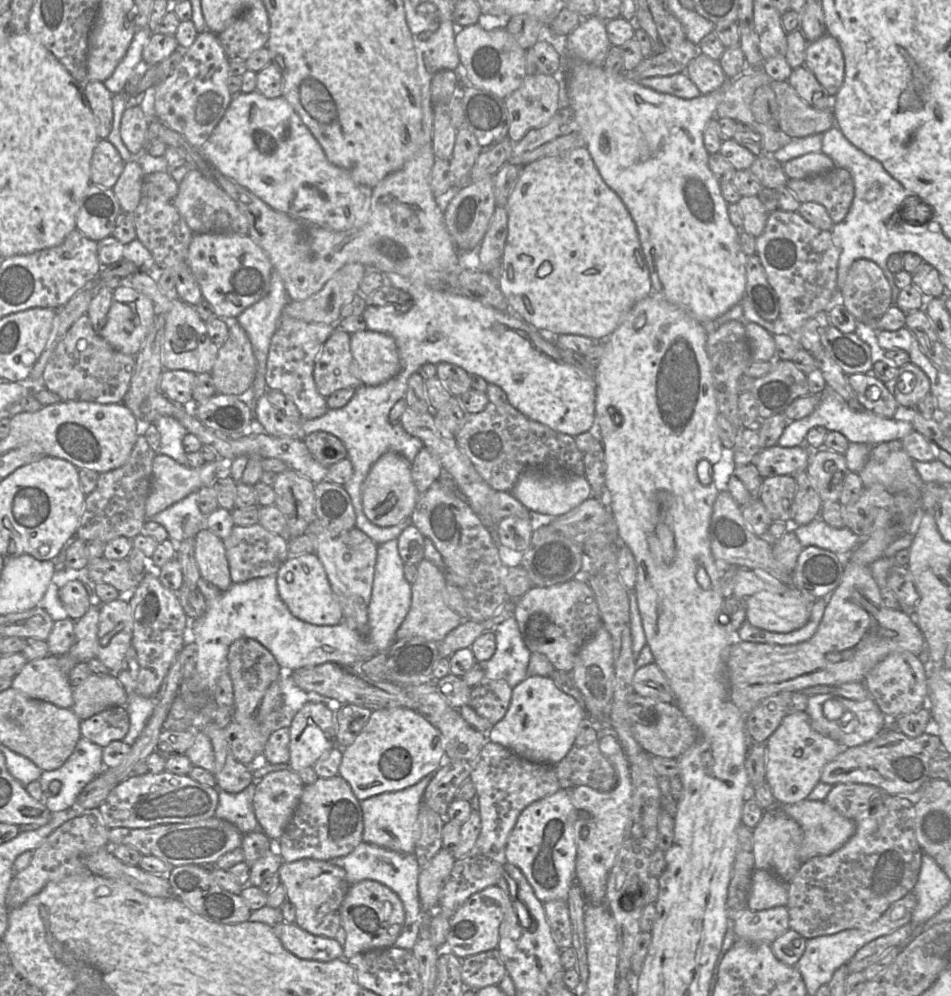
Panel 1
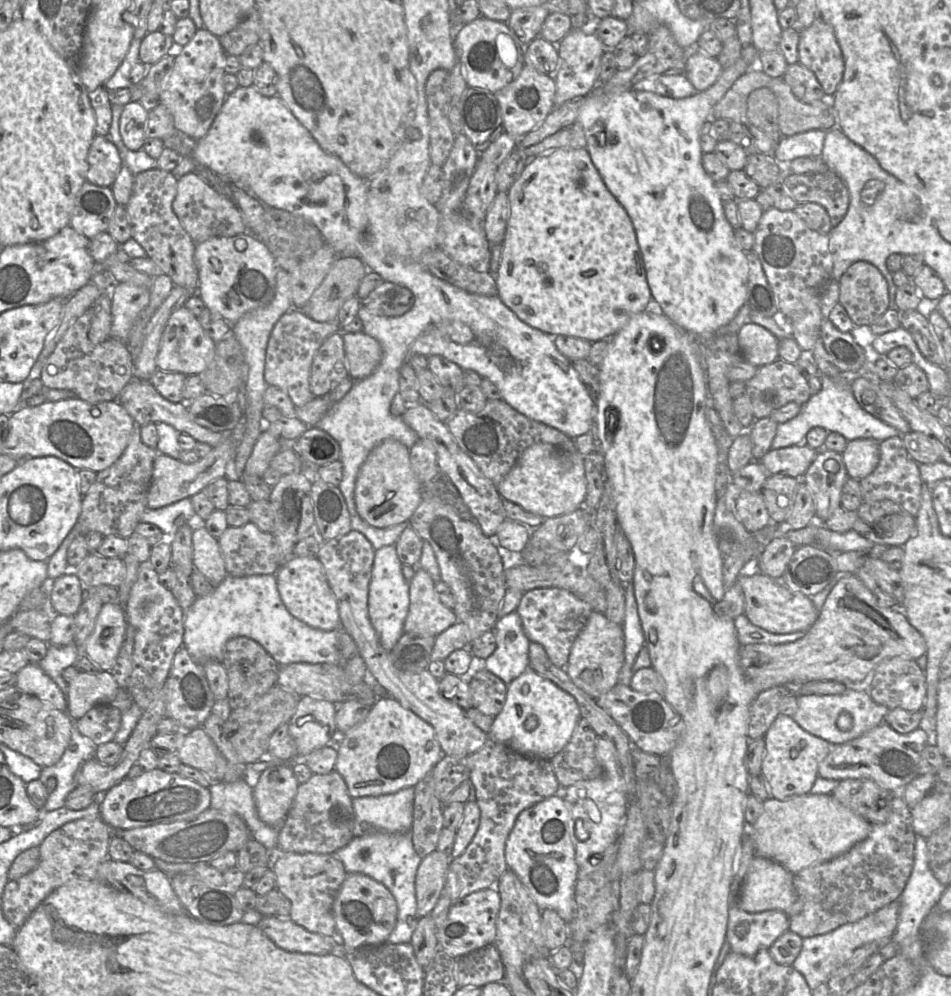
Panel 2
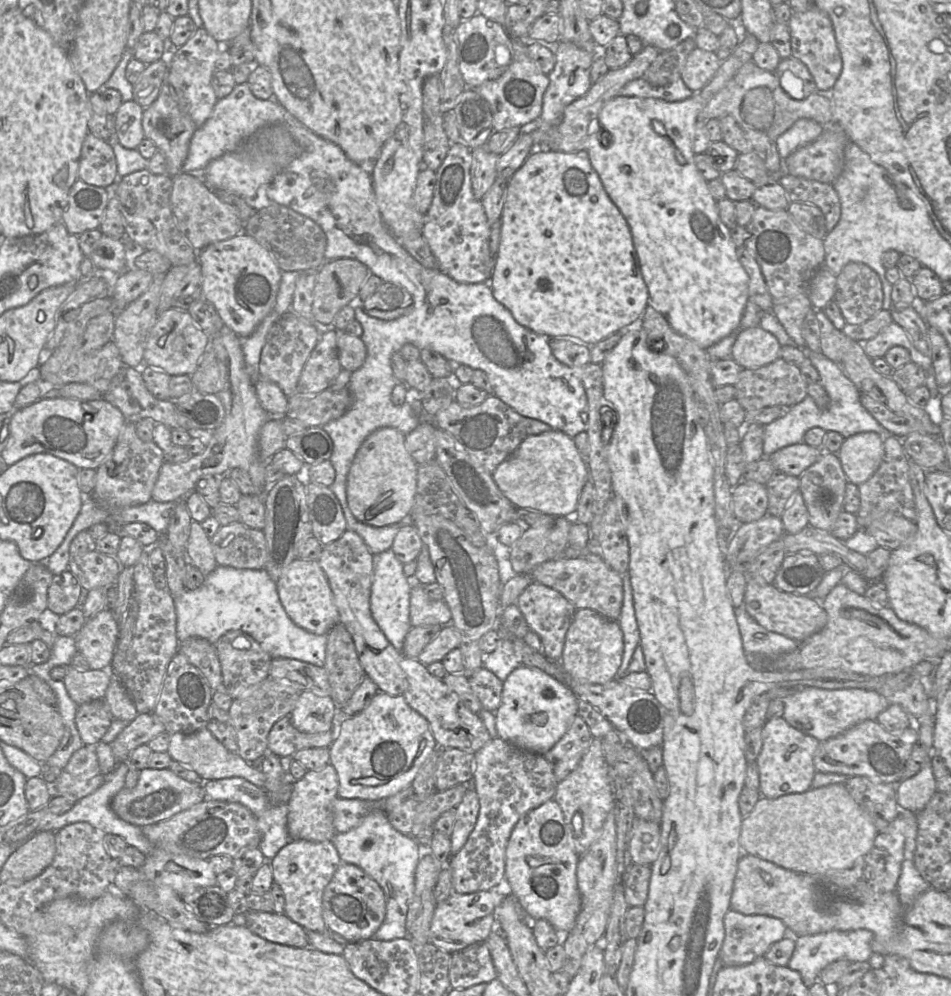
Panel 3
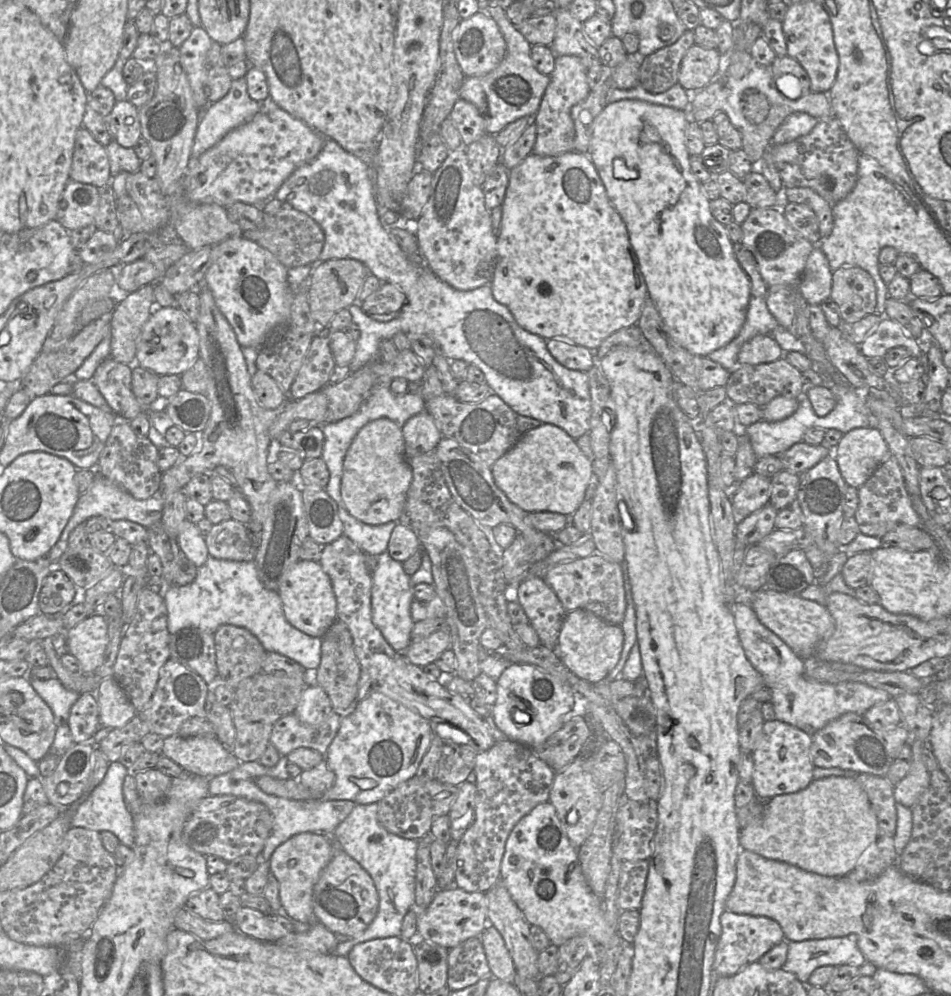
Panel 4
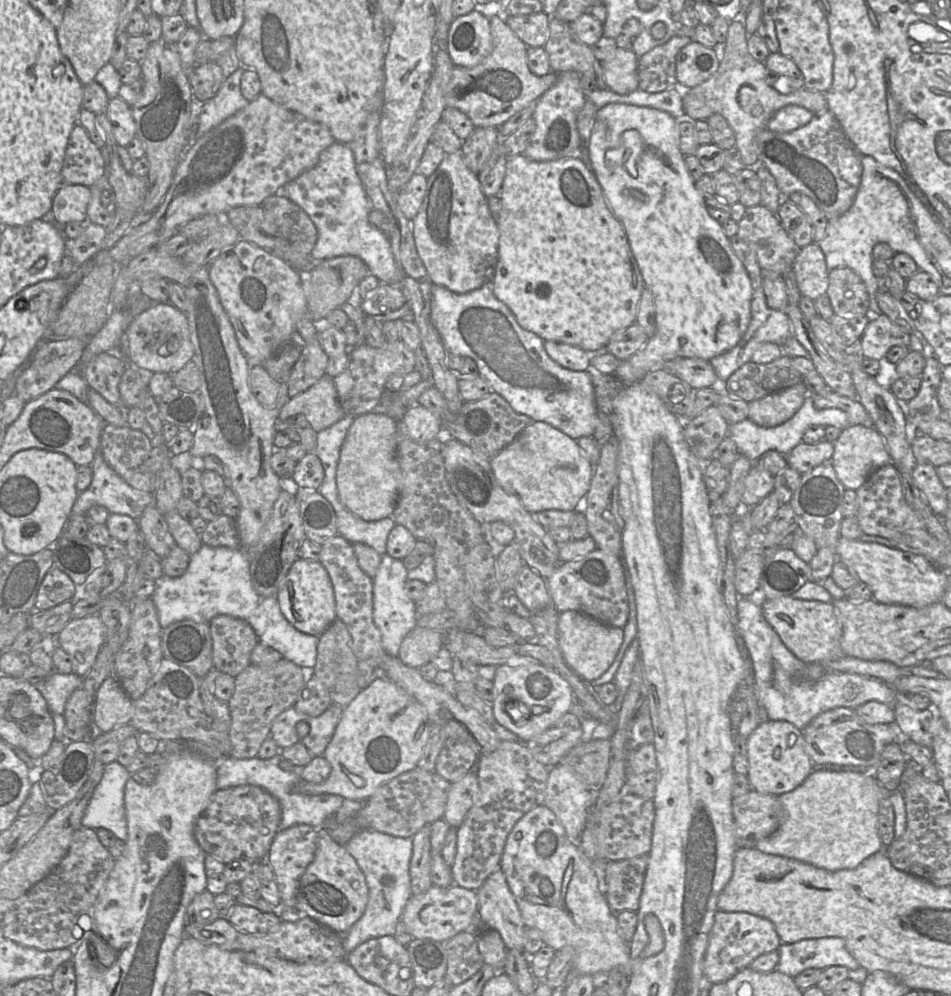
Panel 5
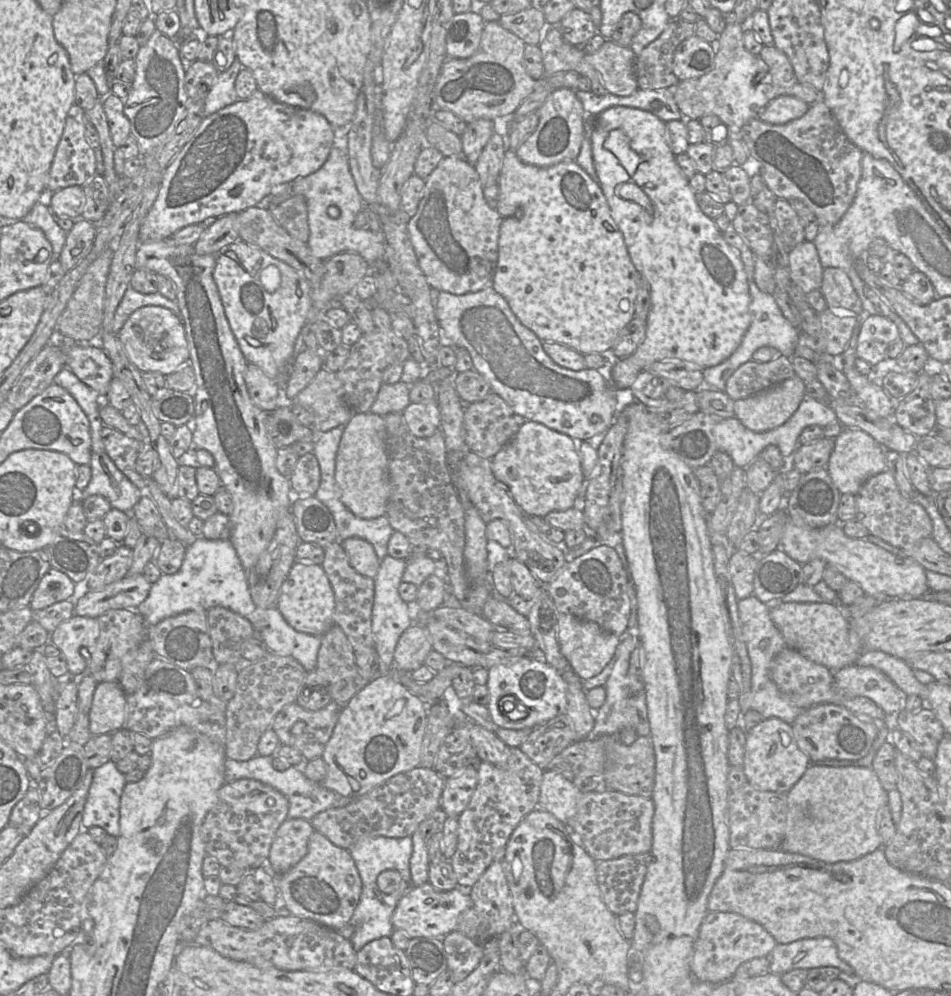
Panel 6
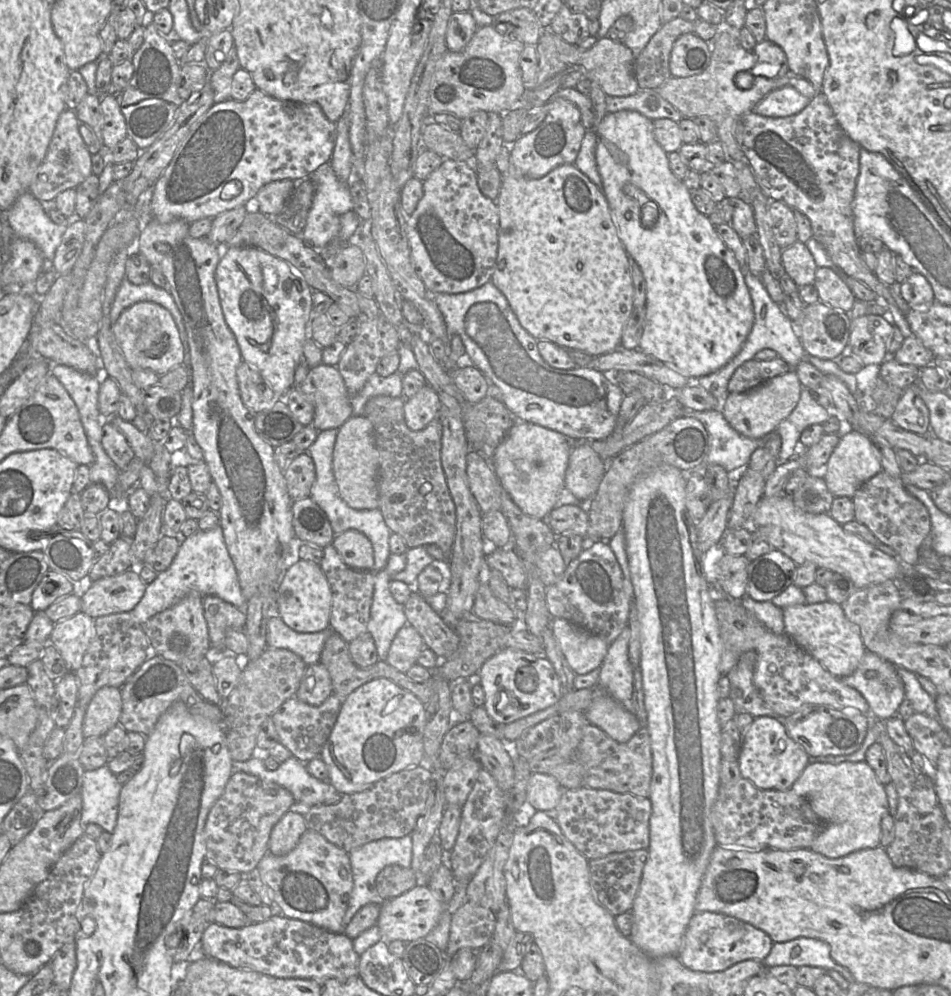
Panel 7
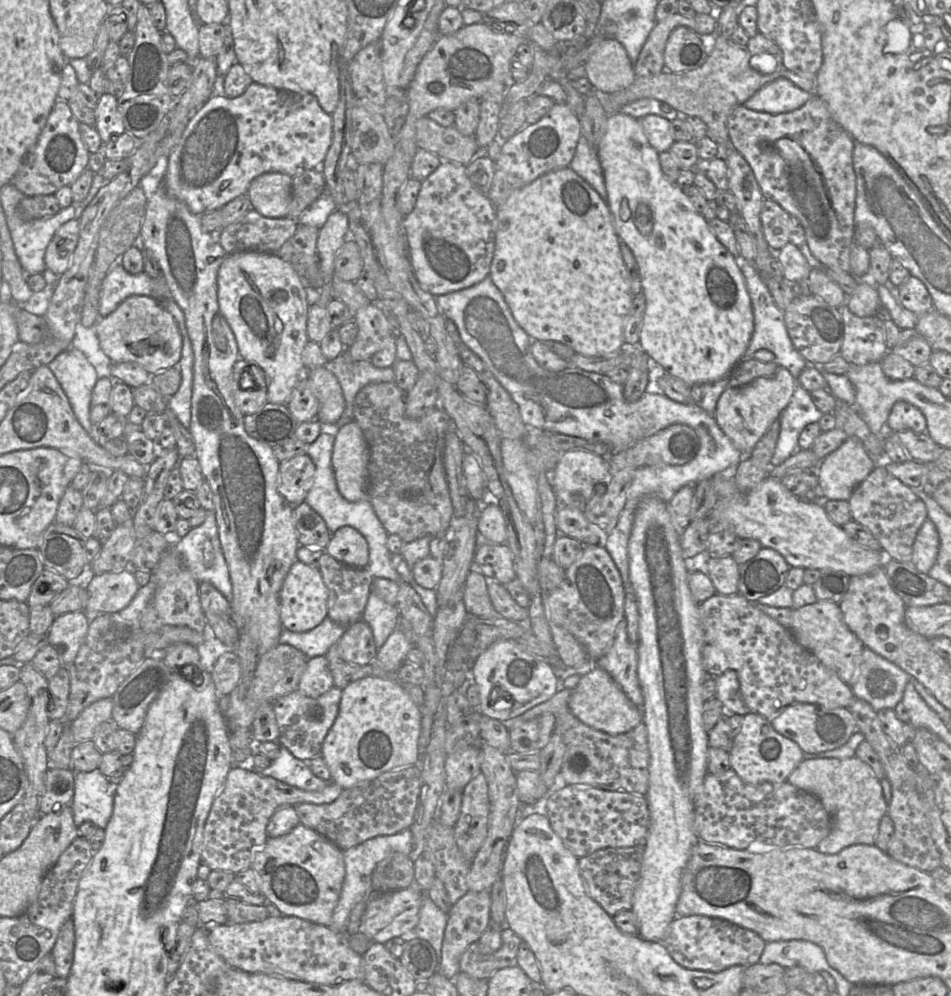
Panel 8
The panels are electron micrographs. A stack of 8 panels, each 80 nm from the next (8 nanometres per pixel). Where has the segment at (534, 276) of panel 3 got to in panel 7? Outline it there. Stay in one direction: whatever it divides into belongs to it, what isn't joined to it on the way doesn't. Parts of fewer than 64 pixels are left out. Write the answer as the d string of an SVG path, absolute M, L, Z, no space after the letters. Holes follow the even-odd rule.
M510 145L502 146L496 159L501 186L495 203L499 212L498 249L491 282L507 299L521 326L536 340L548 340L565 349L579 350L593 357L620 348L622 333L634 308L634 287L628 253L617 234L608 202L602 190L574 164L563 164L540 178L527 178L515 172L510 163Z

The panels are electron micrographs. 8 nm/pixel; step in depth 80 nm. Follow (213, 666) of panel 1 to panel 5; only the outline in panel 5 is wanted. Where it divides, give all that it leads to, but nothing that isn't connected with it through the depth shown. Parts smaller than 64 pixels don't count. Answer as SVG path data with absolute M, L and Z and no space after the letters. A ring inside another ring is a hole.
M205 544L190 556L186 572L176 578L161 576L154 580L156 587L151 599L156 607L158 620L162 628L182 620L209 623L217 615L229 615L248 622L254 629L258 642L278 651L283 658L292 661L304 671L309 672L316 664L319 636L312 636L298 631L284 617L277 597L263 597L255 591L250 576L251 557L242 549L227 547L210 547ZM387 553L381 556L380 566L373 581L373 621L381 633L381 643L385 652L391 656L399 655L400 645L406 635L416 627L417 612L415 602L407 594L405 585L408 570L402 560Z

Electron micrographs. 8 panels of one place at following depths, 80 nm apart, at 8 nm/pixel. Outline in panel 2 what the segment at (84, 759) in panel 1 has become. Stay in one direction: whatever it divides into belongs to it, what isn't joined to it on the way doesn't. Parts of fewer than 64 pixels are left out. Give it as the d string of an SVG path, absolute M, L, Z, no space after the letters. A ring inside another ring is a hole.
M75 724L71 729L70 742L57 763L42 767L39 780L46 786L50 777L56 778L56 788L48 793L43 811L53 811L65 807L67 795L78 785L75 774L87 760L95 758L96 745L89 738L81 735Z

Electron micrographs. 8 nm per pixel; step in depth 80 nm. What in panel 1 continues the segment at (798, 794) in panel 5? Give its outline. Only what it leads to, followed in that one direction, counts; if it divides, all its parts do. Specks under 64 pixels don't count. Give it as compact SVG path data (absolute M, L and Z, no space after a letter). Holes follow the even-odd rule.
M804 799L794 804L783 804L780 806L788 816L800 825L803 831L803 840L799 850L801 863L815 856L829 855L835 852L855 833L855 821L844 817L825 801Z

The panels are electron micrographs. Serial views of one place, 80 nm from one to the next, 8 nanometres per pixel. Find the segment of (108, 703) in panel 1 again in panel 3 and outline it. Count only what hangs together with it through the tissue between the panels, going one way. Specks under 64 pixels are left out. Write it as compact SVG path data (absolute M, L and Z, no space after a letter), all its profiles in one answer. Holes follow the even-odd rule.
M71 665L61 667L65 669L63 683L66 691L78 706L103 699L112 677L109 670L80 671Z

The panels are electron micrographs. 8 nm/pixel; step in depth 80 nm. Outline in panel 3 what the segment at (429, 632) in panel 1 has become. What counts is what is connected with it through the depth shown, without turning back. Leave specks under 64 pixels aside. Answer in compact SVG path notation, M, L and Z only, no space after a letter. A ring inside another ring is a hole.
M413 582L410 596L410 623L412 627L451 624L452 614L444 600L431 600L424 585Z

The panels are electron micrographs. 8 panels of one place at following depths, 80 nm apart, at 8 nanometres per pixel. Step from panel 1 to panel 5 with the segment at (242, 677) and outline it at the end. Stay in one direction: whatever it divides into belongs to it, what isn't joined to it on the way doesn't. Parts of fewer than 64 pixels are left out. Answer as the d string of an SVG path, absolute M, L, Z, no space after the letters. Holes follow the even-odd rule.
M217 615L210 622L213 649L213 671L236 678L251 664L252 650L258 637L251 625L243 619Z

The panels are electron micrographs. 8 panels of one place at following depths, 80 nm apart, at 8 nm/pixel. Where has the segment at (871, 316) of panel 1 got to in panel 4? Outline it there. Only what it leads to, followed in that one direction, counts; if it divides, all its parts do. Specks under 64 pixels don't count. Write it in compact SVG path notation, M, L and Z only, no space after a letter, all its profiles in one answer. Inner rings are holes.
M857 266L833 272L830 294L839 307L842 321L855 323L876 313L877 290L873 277Z

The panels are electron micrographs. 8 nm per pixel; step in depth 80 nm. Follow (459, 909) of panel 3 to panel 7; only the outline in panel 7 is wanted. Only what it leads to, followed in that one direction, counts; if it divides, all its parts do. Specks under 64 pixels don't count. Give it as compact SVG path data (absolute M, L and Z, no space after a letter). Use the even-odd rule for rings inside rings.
M418 883L407 892L388 899L381 905L376 925L381 933L381 939L386 942L402 940L408 943L426 937L446 909L447 906L434 896L427 884Z

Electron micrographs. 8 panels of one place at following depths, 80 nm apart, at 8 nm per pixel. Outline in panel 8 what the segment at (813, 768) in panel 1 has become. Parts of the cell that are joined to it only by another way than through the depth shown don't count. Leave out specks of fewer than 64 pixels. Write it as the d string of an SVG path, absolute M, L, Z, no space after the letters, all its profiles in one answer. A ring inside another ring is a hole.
M752 712L743 715L741 727L732 739L728 753L730 767L743 781L751 785L785 782L804 760L804 752L797 743L776 732L766 718Z

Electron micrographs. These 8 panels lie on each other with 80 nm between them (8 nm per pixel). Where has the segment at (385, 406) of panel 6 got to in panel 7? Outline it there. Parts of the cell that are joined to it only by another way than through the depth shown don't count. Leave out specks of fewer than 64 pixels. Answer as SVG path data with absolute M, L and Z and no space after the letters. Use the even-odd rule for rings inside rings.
M395 372L388 377L382 377L377 373L372 374L364 387L357 394L350 397L350 404L353 409L352 416L364 415L366 403L376 396L403 396L400 372Z

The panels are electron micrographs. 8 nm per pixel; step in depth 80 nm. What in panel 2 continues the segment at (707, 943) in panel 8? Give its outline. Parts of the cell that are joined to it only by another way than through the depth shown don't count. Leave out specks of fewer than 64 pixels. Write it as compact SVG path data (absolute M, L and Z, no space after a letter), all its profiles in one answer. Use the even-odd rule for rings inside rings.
M733 904L729 909L726 940L730 951L754 956L762 949L769 949L788 930L789 917L782 911L749 913Z

